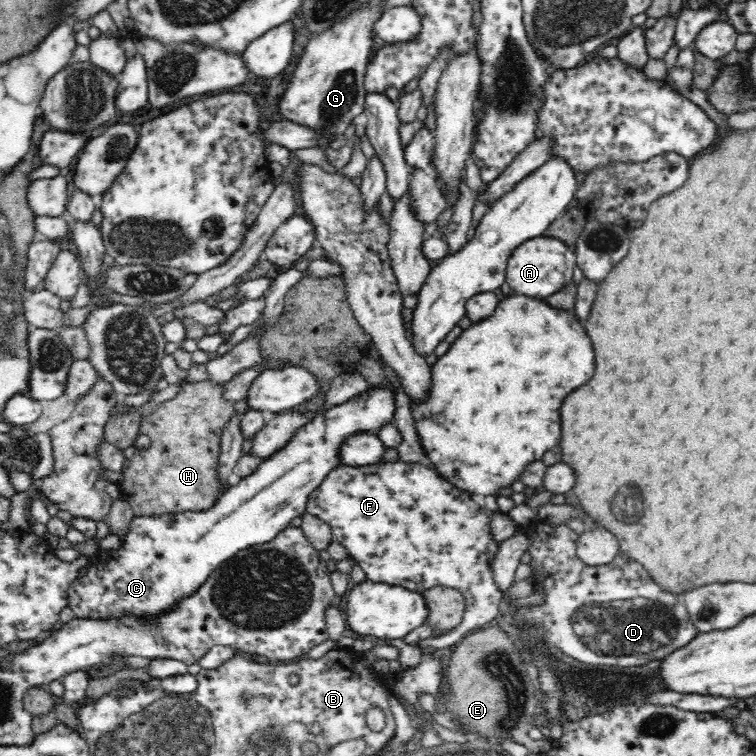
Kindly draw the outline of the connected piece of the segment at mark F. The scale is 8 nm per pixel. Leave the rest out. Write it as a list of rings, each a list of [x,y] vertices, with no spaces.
[[[406,461],[396,462],[384,462],[381,464],[374,464],[368,466],[354,467],[350,465],[340,465],[336,470],[333,470],[324,478],[319,488],[309,497],[305,513],[308,515],[322,520],[326,525],[330,526],[331,532],[334,536],[334,540],[342,544],[342,547],[346,549],[348,556],[355,560],[361,569],[364,571],[367,580],[375,582],[376,584],[390,584],[394,586],[400,586],[407,588],[412,592],[421,593],[429,588],[442,585],[443,587],[452,587],[462,593],[465,600],[465,611],[463,612],[462,623],[448,634],[442,636],[438,634],[428,640],[422,640],[418,642],[418,645],[422,647],[430,647],[432,651],[434,648],[446,648],[446,646],[452,646],[456,642],[460,642],[464,636],[470,634],[474,629],[490,623],[499,612],[504,610],[503,604],[505,603],[505,594],[496,588],[494,581],[491,577],[492,560],[494,560],[494,554],[498,550],[497,542],[494,542],[492,535],[490,534],[491,519],[486,515],[486,510],[483,510],[483,506],[480,500],[477,498],[468,497],[466,492],[461,492],[458,488],[454,487],[450,481],[444,480],[443,477],[436,471],[424,466],[423,464],[411,463]]]

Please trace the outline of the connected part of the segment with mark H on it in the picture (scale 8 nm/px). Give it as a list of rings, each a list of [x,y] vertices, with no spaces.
[[[208,379],[184,384],[178,396],[143,417],[140,434],[151,438],[151,447],[128,460],[118,484],[135,517],[206,511],[219,500],[224,492],[216,478],[221,436],[235,414],[234,402],[226,402],[222,391],[223,386],[214,386]]]

